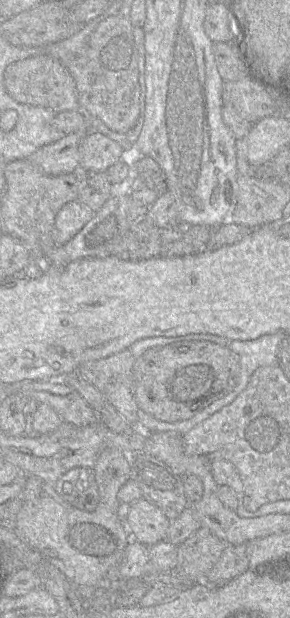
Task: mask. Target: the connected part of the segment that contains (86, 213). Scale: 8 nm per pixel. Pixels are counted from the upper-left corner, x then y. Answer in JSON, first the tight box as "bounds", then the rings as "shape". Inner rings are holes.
{"bounds":[53,201,95,245],"shape":[[[79,201],[65,204],[56,216],[53,227],[53,242],[64,245],[71,240],[95,215]]]}

